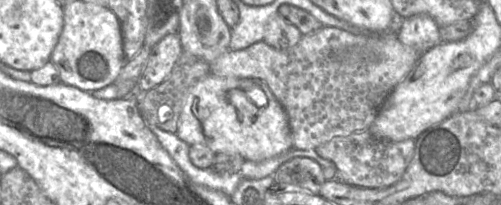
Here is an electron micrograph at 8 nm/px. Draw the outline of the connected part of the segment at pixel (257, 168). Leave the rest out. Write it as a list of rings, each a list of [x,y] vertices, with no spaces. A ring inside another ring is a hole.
[[[292,147],[280,155],[259,162],[245,160],[239,173],[242,178],[253,180],[263,179],[272,175],[283,163],[296,157],[311,158],[316,161],[322,169],[331,168],[331,161],[318,156],[314,150],[300,150]]]

